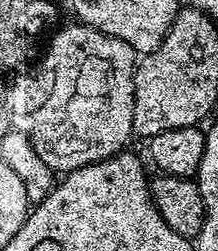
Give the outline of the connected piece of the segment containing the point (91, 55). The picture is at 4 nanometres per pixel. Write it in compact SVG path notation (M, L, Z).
M75 24L58 30L50 37L47 46L52 48L52 65L60 69L60 81L64 81L64 97L72 97L76 105L72 105L72 109L64 109L64 113L52 113L52 117L48 117L48 125L52 125L52 129L36 133L36 143L30 147L31 152L56 175L72 173L91 162L114 156L127 146L124 144L127 143L128 137L133 136L134 79L138 64L136 50L122 43L122 39L114 39L92 25Z

